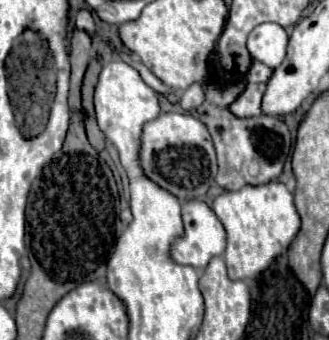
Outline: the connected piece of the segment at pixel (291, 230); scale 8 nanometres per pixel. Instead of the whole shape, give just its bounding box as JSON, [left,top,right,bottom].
[212,182,300,280]

